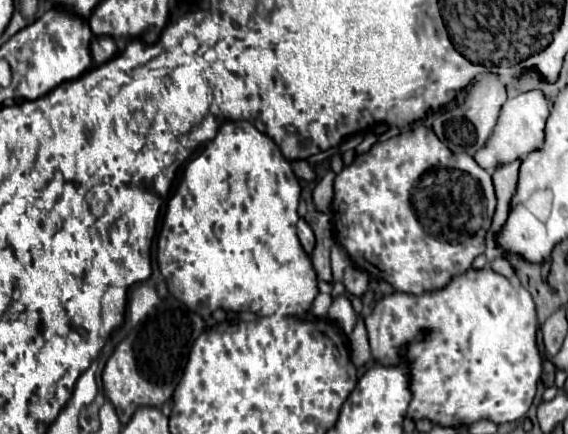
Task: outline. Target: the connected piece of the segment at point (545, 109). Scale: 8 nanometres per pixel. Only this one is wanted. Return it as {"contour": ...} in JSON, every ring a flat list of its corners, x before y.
{"contour":[[528,91,528,93,516,95,514,99,508,99,500,109,498,123,492,135,488,137,484,149,476,151,474,155,476,163,482,169,490,171,500,165,508,165,516,159,522,159,532,151,538,151,544,145,544,125,548,117,550,117,550,103,540,91]]}

